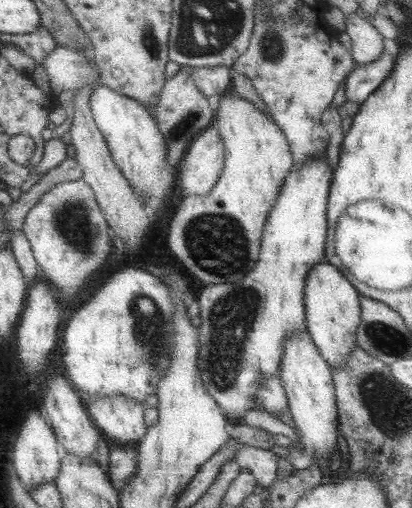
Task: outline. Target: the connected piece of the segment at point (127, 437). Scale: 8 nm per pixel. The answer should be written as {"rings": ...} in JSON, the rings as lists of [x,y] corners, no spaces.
{"rings":[[[116,395],[96,399],[89,408],[109,444],[130,445],[145,439],[145,403]]]}

